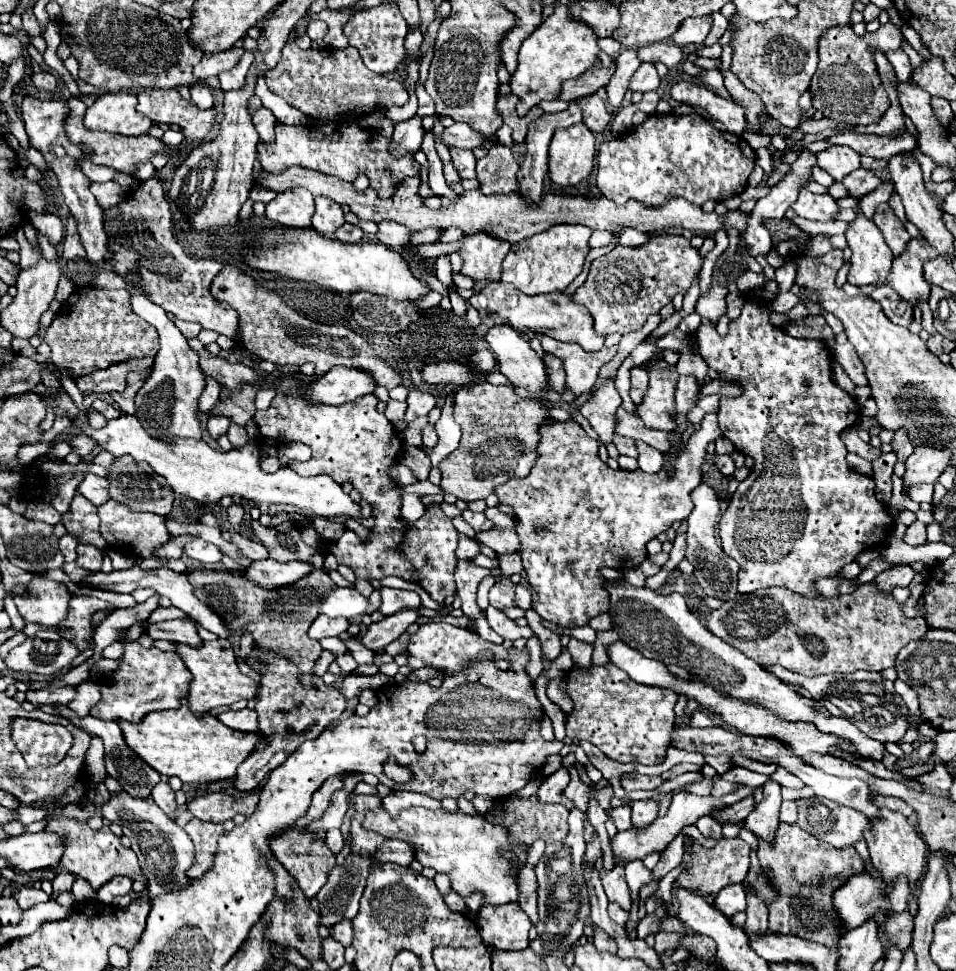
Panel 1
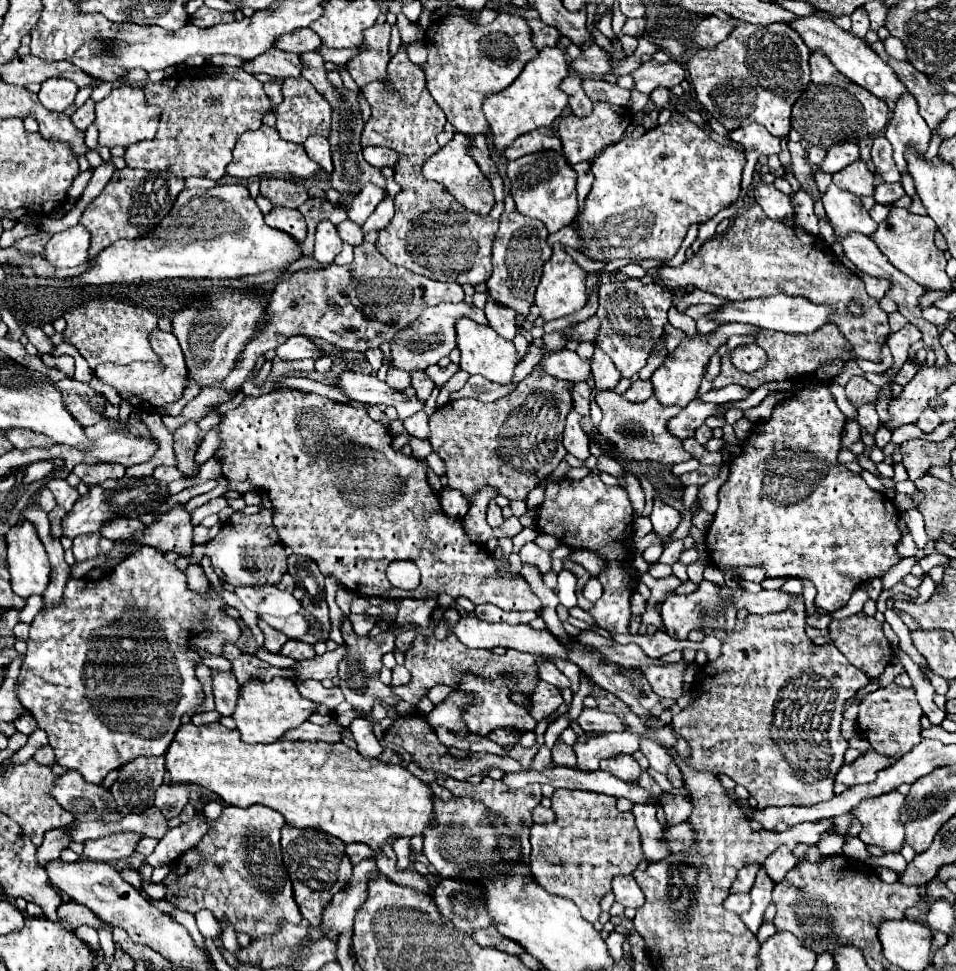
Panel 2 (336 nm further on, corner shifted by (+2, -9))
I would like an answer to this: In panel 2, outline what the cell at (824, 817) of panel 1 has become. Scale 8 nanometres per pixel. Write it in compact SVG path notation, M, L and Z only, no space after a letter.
M797 595L783 613L749 615L745 623L737 621L733 635L723 641L721 657L715 663L703 665L693 681L699 699L671 721L673 729L685 737L691 747L691 767L729 775L757 799L759 807L815 805L835 795L833 775L839 771L849 747L839 729L843 703L869 683L863 671L847 663L845 655L835 645L815 645L805 635L805 627L803 595Z

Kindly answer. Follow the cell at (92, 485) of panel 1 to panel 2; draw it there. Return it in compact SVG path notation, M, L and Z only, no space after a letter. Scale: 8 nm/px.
M51 479L47 483L47 487L51 489L51 493L57 499L57 505L63 507L65 511L71 511L71 507L75 505L75 501L79 499L79 491L75 487L71 487L65 479Z

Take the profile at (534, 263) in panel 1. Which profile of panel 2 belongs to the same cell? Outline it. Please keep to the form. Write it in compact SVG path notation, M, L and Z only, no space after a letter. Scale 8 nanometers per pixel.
M555 243L553 255L543 265L543 275L541 275L541 281L539 281L537 291L535 291L535 305L539 307L543 321L559 319L559 317L565 317L565 315L579 311L587 303L583 281L585 281L585 273L581 271L581 267L573 261L573 257L563 249L561 243Z

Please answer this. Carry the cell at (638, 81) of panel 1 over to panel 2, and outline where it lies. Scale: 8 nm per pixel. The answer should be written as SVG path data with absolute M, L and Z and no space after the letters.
M585 79L583 81L585 93L591 97L591 101L607 101L611 105L625 107L631 99L631 91L619 87L617 83L609 83L603 79Z

